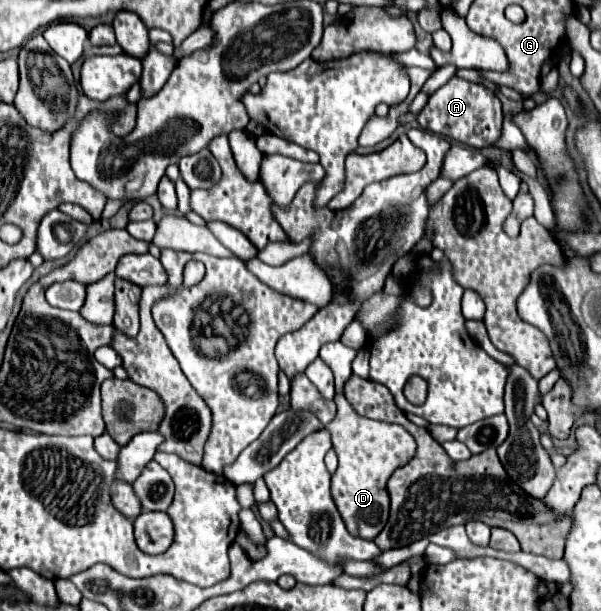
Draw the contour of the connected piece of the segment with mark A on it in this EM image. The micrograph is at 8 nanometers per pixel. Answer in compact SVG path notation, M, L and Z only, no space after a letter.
M452 77L444 87L430 95L426 107L418 113L418 123L422 129L434 131L438 135L450 137L468 147L492 147L502 135L502 103L496 91L486 89L484 85Z

